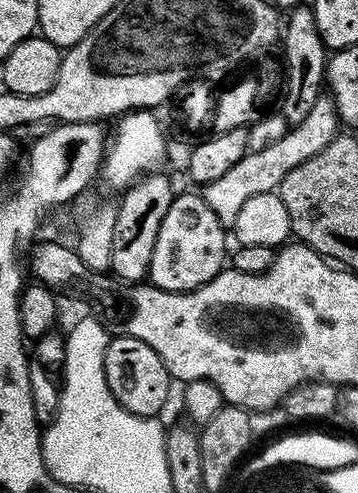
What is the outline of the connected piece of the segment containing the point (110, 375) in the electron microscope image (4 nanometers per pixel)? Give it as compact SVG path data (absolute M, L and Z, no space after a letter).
M114 336L103 355L103 371L111 395L136 417L157 417L169 401L169 368L155 351L151 351L151 347L147 347L147 343L143 343L143 339Z

